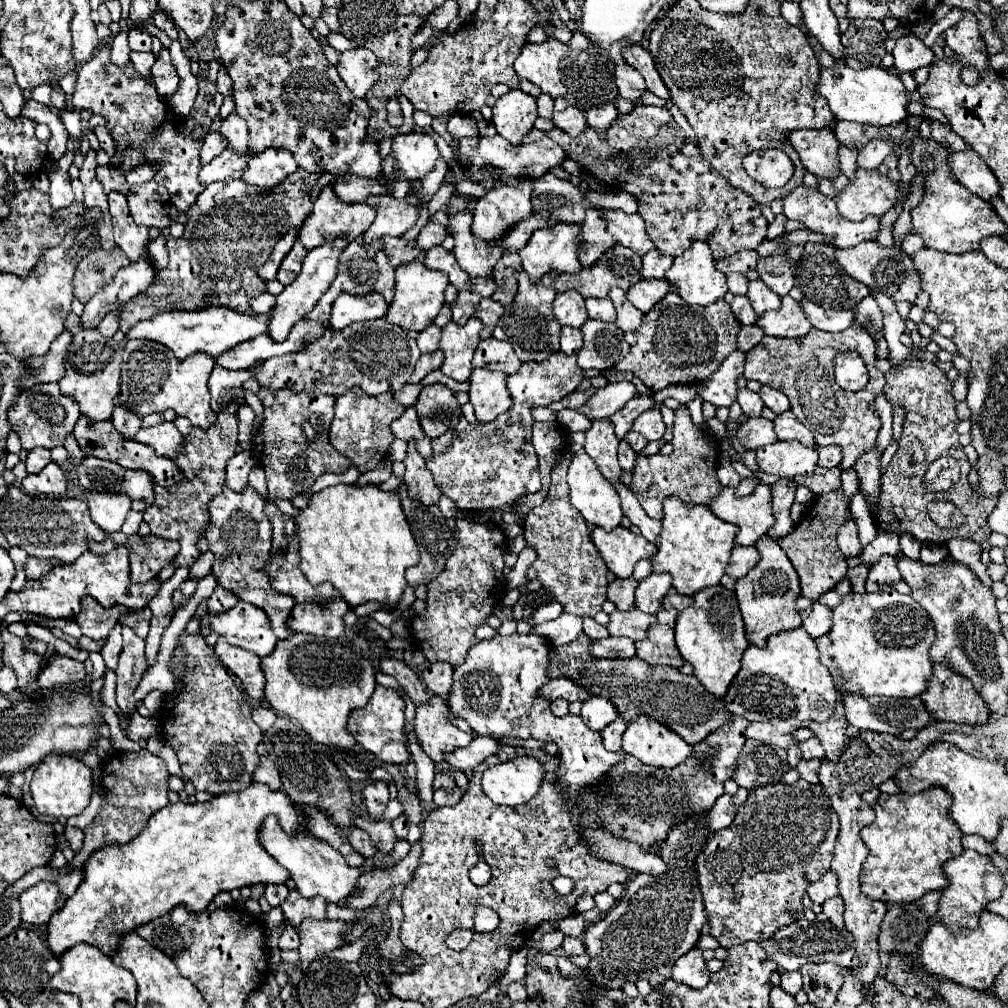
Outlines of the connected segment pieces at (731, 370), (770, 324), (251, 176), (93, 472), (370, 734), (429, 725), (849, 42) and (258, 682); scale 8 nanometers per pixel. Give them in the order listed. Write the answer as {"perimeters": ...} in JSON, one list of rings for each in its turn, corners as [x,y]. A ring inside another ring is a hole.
{"perimeters":[[[[735,350],[721,368],[709,376],[709,378],[697,385],[698,395],[705,402],[717,407],[730,407],[735,402],[737,386],[735,380],[743,374],[743,364],[745,364],[745,354],[741,350]]],[[[783,296],[781,300],[783,300],[781,310],[759,316],[757,326],[761,326],[763,332],[769,336],[781,336],[781,338],[807,336],[813,324],[805,314],[803,304],[791,296]]],[[[267,148],[261,152],[261,156],[255,154],[249,160],[247,170],[243,170],[243,180],[259,188],[273,188],[295,170],[297,162],[293,160],[293,154],[281,148]]],[[[85,458],[77,468],[79,486],[87,492],[113,492],[113,494],[127,494],[133,500],[133,510],[145,510],[153,502],[153,478],[143,470],[127,470],[117,466],[115,462]]],[[[377,684],[367,706],[357,708],[349,714],[347,730],[349,730],[349,734],[355,736],[355,740],[363,748],[373,752],[379,760],[395,764],[395,766],[403,766],[411,758],[407,746],[405,746],[405,714],[403,714],[403,710],[405,710],[405,702],[403,702],[401,694]]],[[[431,694],[425,704],[417,706],[413,732],[417,740],[421,740],[421,748],[435,762],[441,762],[445,752],[467,746],[475,738],[475,734],[465,734],[455,724],[449,724],[447,704],[437,694]]],[[[851,20],[849,30],[841,36],[845,64],[857,70],[881,66],[881,58],[885,56],[883,42],[887,36],[881,20]]],[[[219,638],[215,644],[215,654],[221,660],[221,664],[225,666],[227,672],[231,672],[233,676],[237,676],[245,688],[245,692],[255,698],[255,700],[263,700],[265,692],[263,692],[263,672],[259,668],[261,658],[253,656],[247,650],[241,650],[237,646],[231,646],[225,638]]]]}

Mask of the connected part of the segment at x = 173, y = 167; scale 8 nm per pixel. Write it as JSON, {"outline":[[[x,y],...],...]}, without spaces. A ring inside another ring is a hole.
{"outline":[[[103,44],[91,56],[91,60],[87,60],[79,68],[77,88],[73,92],[73,106],[77,110],[89,110],[93,114],[99,114],[107,120],[105,126],[111,138],[115,140],[115,158],[121,160],[121,164],[115,168],[121,174],[127,174],[143,164],[157,166],[153,180],[169,190],[171,202],[179,212],[187,212],[195,204],[197,196],[205,190],[197,180],[197,172],[201,170],[199,154],[201,154],[203,136],[218,116],[219,104],[221,102],[222,105],[223,96],[211,90],[211,86],[215,84],[209,78],[197,76],[199,96],[195,100],[195,106],[187,116],[177,116],[169,108],[169,100],[157,94],[155,82],[149,82],[145,76],[141,76],[131,62],[123,68],[115,66],[109,56],[111,56],[111,46]],[[103,68],[107,68],[107,74],[103,74]],[[205,94],[213,94],[213,101],[207,102]],[[199,126],[203,132],[199,138],[193,138],[193,130]]]}

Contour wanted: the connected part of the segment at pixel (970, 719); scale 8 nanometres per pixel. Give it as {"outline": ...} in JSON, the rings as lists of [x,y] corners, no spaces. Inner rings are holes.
{"outline":[[[945,662],[935,664],[933,666],[933,674],[931,674],[931,678],[929,678],[927,684],[929,684],[929,688],[921,696],[921,700],[925,702],[925,706],[931,710],[931,714],[939,722],[985,724],[985,720],[989,718],[989,708],[981,700],[981,696],[977,696],[977,692],[973,692],[973,684],[969,684],[969,680],[965,680],[965,676],[961,676],[959,672],[955,672],[949,664],[945,664]]]}

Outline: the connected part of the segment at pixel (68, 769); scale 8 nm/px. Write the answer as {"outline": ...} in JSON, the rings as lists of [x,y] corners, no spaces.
{"outline":[[[57,754],[47,756],[33,772],[31,796],[33,796],[35,808],[37,808],[39,814],[47,814],[47,816],[53,816],[53,818],[77,816],[89,806],[91,794],[93,794],[91,770],[77,756],[71,756],[71,754],[67,754],[67,756],[57,756]]]}

